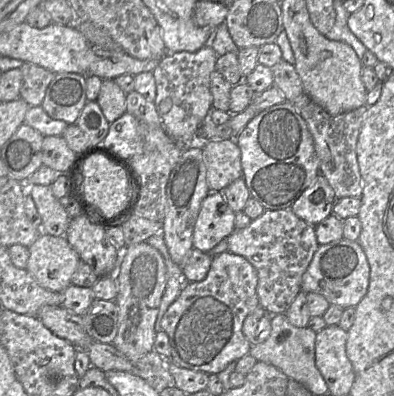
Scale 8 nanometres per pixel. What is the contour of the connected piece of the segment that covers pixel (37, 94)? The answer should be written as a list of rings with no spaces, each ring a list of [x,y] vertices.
[[[27,62],[23,63],[20,70],[23,76],[20,97],[29,106],[40,106],[45,97],[46,89],[55,74],[43,67]]]

